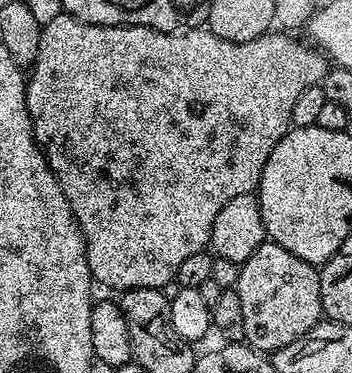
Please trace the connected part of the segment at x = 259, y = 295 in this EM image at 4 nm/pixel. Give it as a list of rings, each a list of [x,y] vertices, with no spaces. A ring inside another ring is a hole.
[[[270,239],[240,264],[234,290],[241,299],[246,344],[263,355],[275,353],[293,343],[293,339],[301,339],[301,335],[324,320],[319,269]]]

